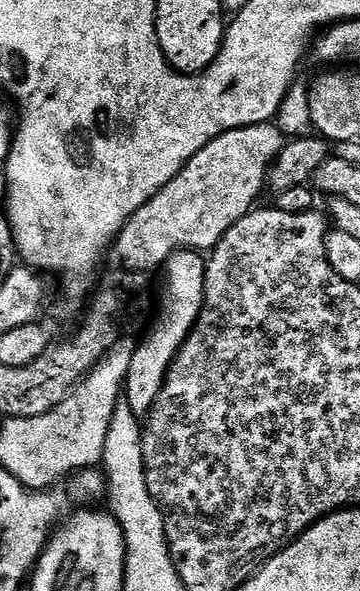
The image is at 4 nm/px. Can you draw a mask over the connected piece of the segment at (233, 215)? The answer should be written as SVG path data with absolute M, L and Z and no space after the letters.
M273 122L257 123L251 127L241 127L235 131L224 133L216 137L152 201L148 201L140 208L135 215L124 225L124 229L118 234L112 248L112 255L115 255L130 273L149 272L150 268L161 268L170 262L170 259L178 251L196 251L199 253L209 252L250 211L255 210L258 198L262 191L267 190L266 175L274 164L274 159L281 153L284 146L284 136L281 129Z

